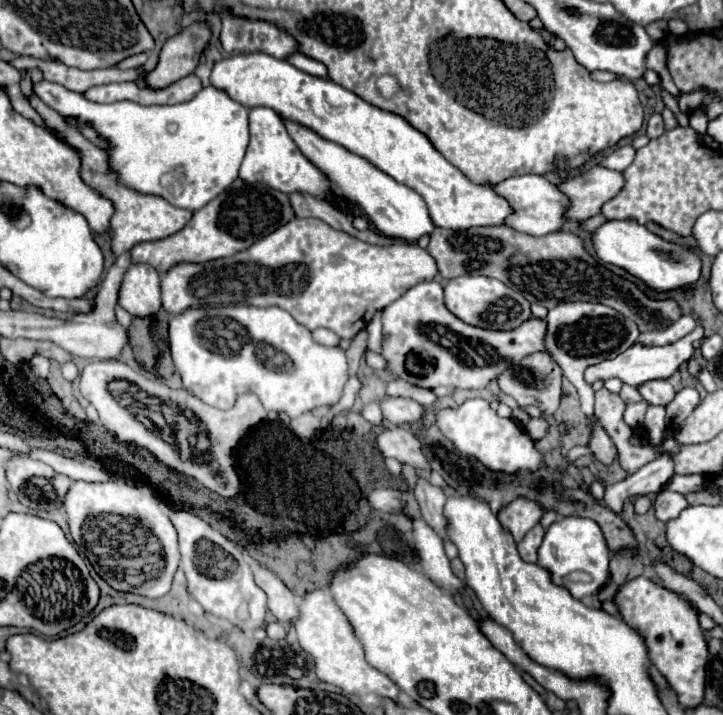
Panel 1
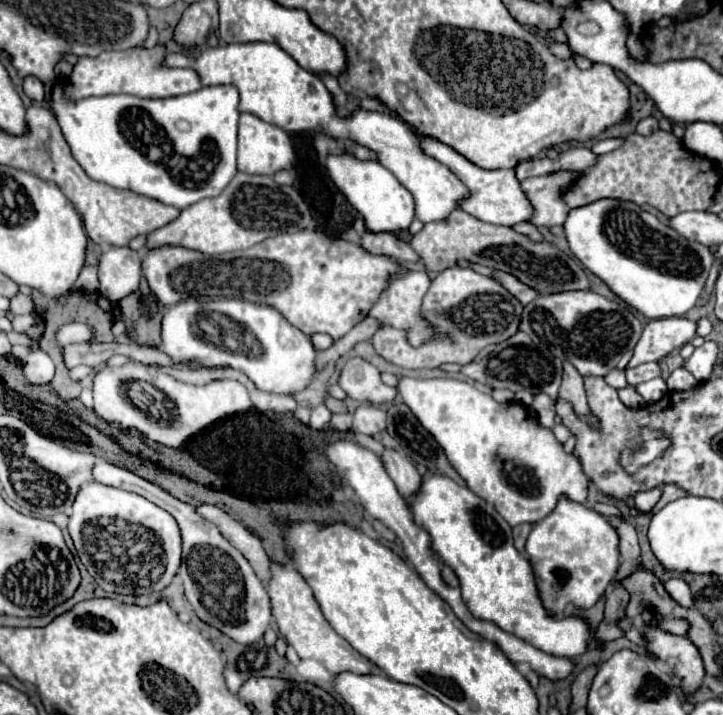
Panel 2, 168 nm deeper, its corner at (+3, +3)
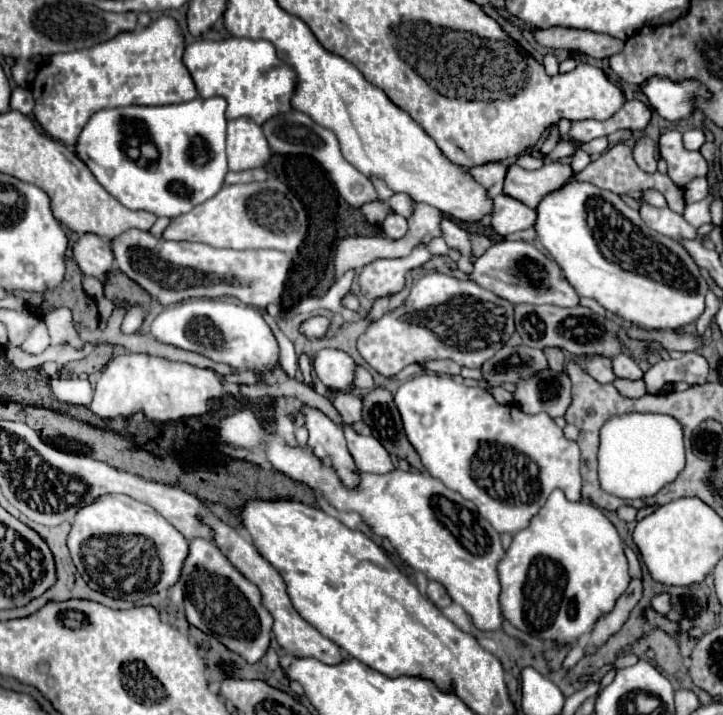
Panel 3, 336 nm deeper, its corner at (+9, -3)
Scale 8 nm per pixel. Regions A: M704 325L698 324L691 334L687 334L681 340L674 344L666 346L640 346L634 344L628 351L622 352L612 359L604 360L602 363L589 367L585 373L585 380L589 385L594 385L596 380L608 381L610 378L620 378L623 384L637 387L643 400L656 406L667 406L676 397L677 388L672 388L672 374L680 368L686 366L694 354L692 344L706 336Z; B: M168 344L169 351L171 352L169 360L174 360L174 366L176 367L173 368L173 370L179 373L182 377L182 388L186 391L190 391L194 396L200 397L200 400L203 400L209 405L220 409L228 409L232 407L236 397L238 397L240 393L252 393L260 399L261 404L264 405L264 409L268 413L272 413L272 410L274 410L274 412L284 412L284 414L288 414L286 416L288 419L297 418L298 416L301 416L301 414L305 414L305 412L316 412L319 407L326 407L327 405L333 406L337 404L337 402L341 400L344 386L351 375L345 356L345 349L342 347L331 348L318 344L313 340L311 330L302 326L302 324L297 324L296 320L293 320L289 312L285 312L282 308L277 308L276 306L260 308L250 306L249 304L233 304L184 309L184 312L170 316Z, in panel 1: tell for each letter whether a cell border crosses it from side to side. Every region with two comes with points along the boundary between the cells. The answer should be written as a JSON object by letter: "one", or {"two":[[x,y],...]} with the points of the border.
{"A":{"two":[[671,380],[668,378],[647,379],[636,386]]},"B":"one"}

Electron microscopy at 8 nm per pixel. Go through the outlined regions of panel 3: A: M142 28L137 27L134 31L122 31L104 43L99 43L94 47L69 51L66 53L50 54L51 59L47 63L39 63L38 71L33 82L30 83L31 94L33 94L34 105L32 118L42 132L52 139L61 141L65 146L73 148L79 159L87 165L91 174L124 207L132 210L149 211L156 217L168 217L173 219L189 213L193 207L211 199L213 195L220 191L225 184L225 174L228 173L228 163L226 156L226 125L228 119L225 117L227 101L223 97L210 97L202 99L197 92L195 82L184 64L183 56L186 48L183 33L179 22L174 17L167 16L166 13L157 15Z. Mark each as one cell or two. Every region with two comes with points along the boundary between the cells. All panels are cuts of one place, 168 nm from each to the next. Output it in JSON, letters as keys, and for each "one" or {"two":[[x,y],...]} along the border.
{"A":{"two":[[198,96],[178,103],[131,103],[127,106],[101,108],[84,125],[73,147]]}}

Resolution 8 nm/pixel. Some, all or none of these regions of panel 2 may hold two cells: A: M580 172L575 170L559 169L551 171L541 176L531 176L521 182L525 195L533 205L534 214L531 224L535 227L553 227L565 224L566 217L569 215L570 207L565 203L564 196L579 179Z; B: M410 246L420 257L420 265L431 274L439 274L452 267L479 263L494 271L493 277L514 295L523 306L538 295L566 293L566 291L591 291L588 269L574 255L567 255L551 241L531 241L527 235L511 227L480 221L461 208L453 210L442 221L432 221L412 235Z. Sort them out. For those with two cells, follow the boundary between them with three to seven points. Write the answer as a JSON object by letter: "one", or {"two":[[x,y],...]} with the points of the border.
{"A":"one","B":{"two":[[494,272],[499,270],[511,273],[538,294]]}}

